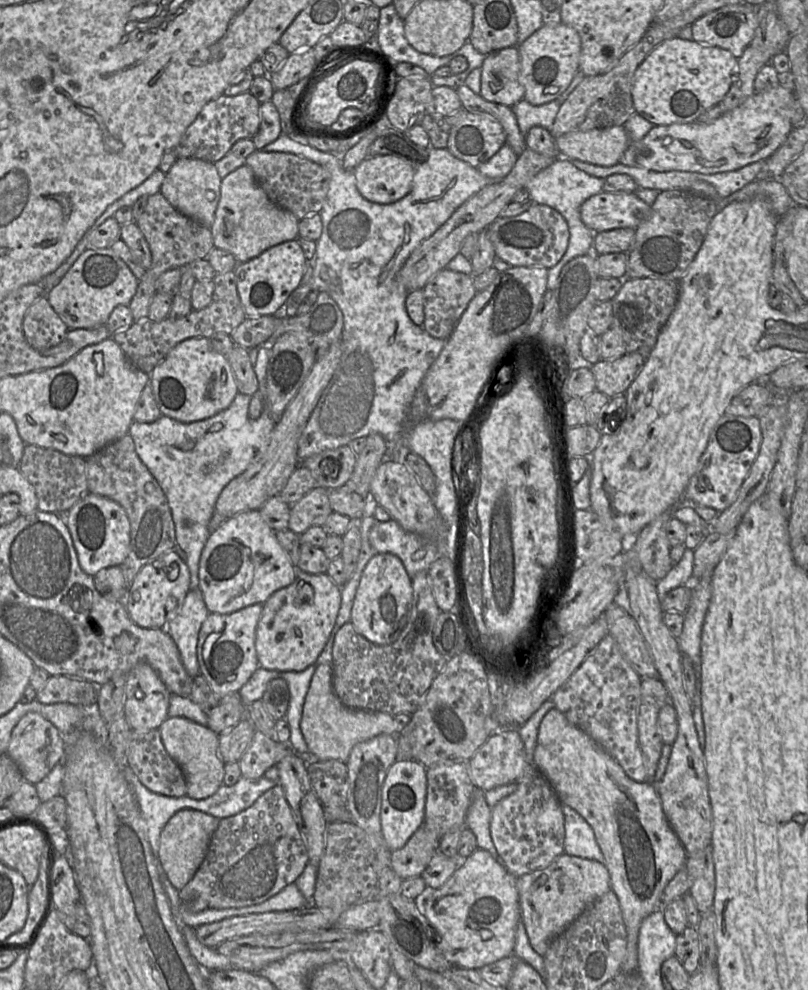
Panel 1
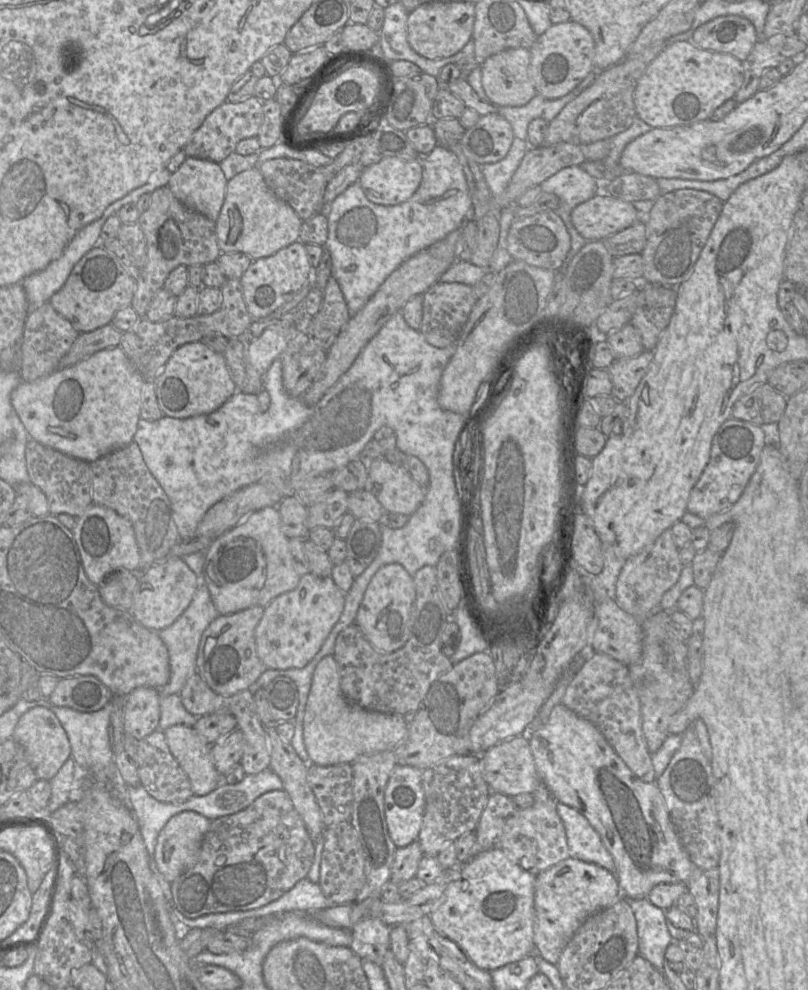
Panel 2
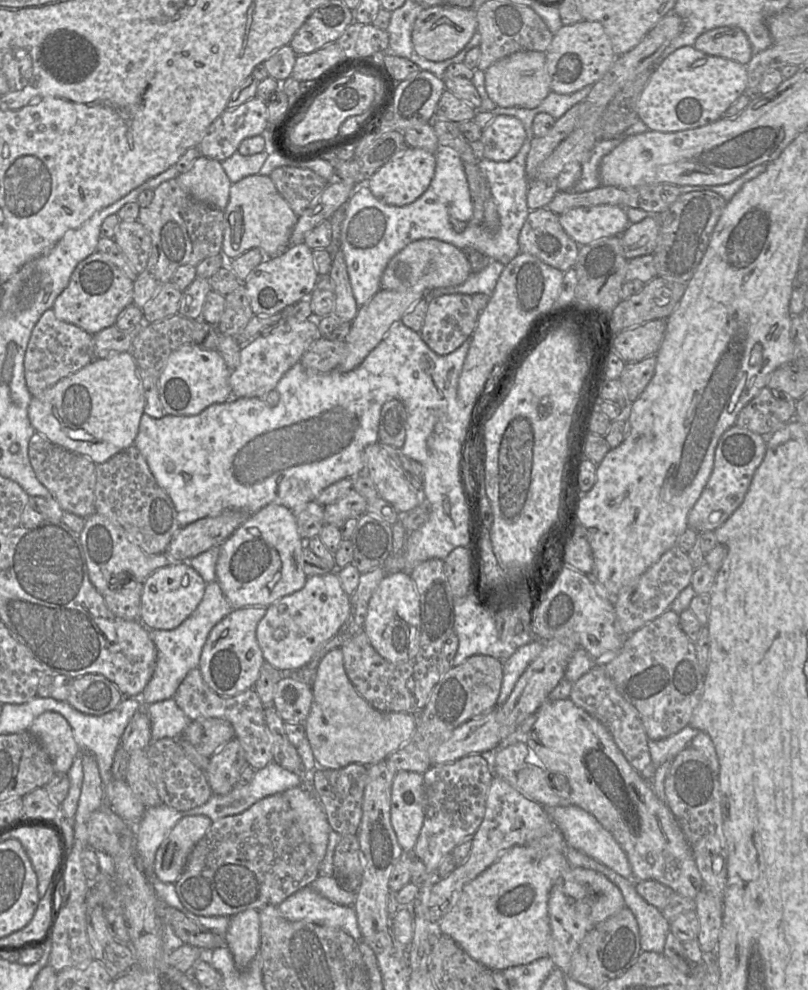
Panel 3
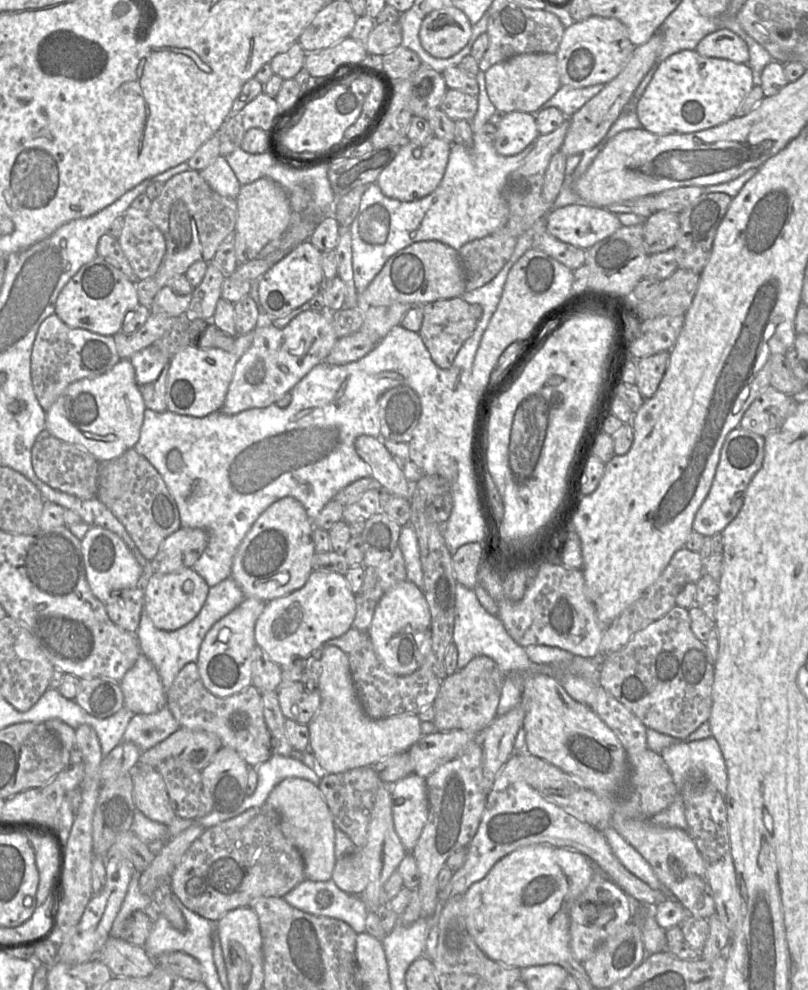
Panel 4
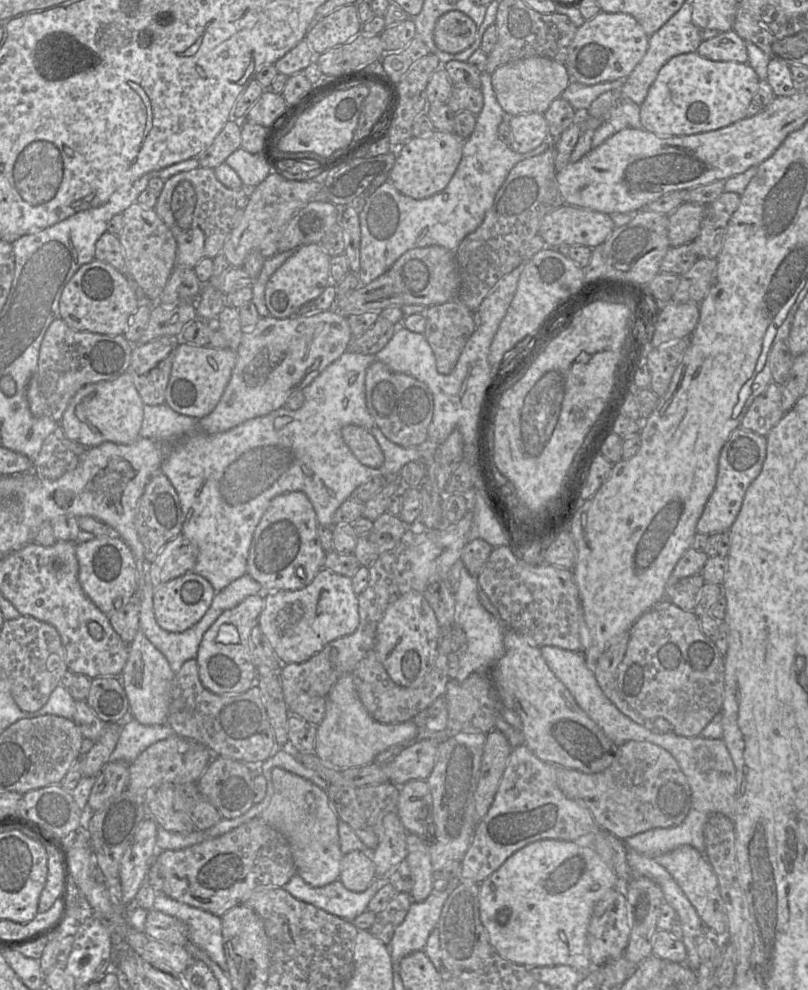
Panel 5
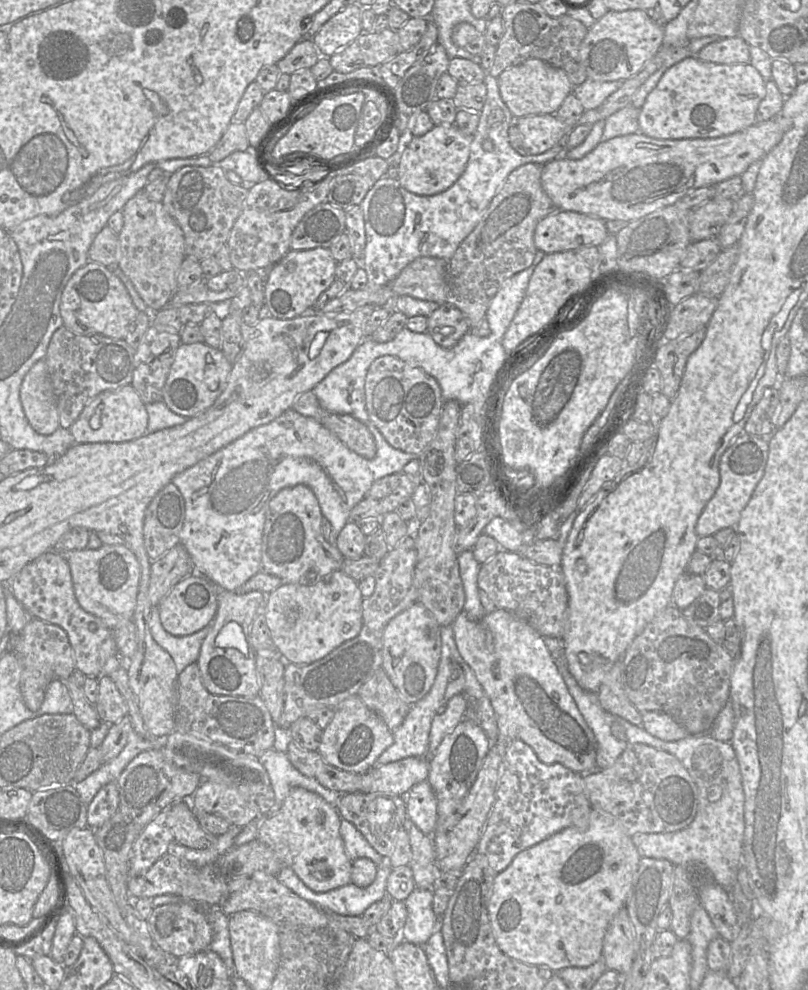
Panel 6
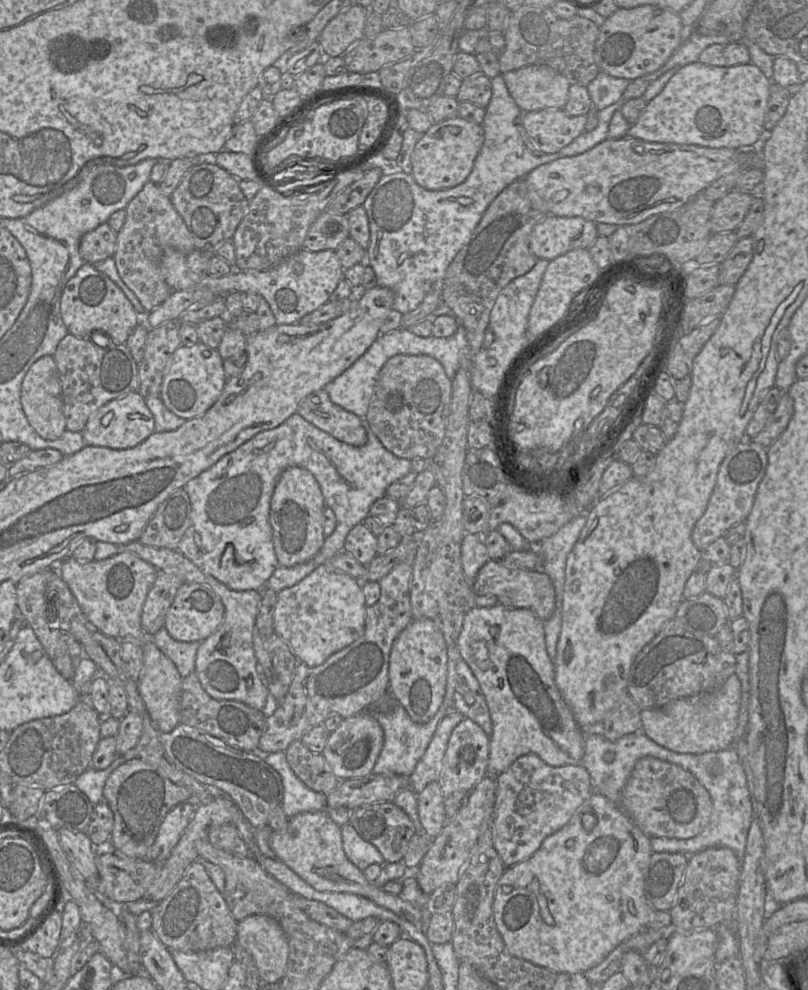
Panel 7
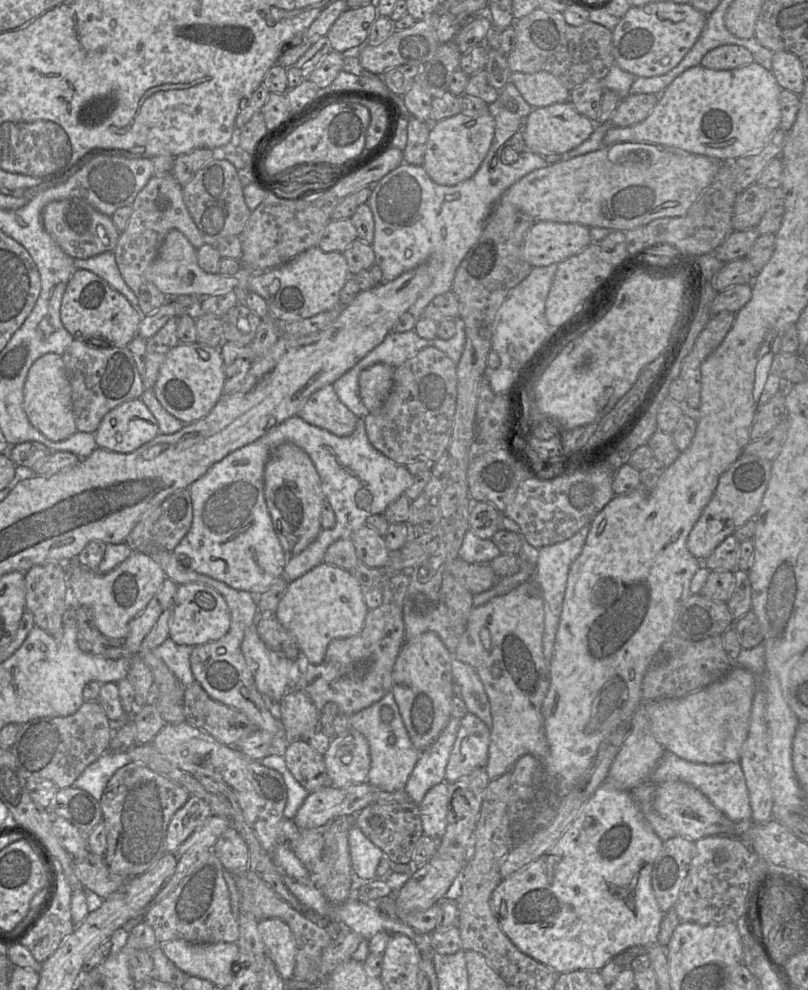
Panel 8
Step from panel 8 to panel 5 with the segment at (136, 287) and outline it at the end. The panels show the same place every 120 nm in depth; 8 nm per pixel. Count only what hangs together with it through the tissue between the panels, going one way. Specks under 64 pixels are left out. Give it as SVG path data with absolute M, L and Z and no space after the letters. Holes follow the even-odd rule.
M134 202L122 215L123 228L118 238L123 249L128 275L139 287L143 297L156 303L175 267L177 242L154 209L144 208Z

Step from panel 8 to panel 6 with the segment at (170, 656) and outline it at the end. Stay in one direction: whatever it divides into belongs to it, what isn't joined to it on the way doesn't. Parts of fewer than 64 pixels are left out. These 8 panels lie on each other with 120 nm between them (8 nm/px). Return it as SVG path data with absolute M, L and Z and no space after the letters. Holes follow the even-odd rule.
M152 606L149 618L150 633L155 642L173 659L178 674L189 664L197 663L203 640L210 631L210 625L186 636L173 636L163 628L158 606Z

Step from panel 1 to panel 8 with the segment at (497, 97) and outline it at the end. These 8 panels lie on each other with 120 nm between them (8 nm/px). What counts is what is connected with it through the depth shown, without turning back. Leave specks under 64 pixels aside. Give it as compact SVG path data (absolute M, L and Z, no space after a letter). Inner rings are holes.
M541 71L532 74L512 72L510 82L516 86L532 108L564 103L570 99L570 91L557 77L548 72Z

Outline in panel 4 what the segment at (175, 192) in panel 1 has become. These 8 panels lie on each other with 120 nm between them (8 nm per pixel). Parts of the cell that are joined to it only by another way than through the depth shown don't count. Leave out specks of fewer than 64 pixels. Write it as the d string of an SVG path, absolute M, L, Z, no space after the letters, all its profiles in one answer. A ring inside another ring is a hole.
M218 156L199 173L208 185L220 195L232 199L237 198L241 184L226 161L225 156Z

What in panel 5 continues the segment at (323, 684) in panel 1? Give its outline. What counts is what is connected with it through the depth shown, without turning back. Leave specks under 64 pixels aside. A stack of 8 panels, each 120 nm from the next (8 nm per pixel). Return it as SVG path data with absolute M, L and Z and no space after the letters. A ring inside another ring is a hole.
M344 673L337 679L326 696L326 712L323 720L317 725L314 753L329 768L348 769L372 763L378 754L387 749L402 748L414 742L417 734L418 728L413 719L395 724L383 724L376 721L358 697L352 673Z

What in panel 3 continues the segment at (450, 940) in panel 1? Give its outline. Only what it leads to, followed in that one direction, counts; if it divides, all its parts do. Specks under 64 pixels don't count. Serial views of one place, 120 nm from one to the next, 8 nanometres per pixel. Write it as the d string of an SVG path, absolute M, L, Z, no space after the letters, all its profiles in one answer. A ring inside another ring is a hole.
M514 846L465 884L453 908L438 922L441 933L449 935L471 958L491 970L529 964L548 957L550 922L548 899L555 881L572 866L564 853L537 855L526 846Z

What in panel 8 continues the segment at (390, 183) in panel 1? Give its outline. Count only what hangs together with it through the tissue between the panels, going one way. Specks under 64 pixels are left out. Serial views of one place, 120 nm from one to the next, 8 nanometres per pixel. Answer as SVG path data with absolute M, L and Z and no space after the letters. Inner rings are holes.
M490 112L484 115L458 113L432 123L422 165L430 179L439 185L452 186L471 178L489 151L494 127Z

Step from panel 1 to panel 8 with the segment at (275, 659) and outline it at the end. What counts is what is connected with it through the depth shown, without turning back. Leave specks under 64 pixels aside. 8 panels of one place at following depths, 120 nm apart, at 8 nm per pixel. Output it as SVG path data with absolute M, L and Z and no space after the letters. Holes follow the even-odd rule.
M322 562L288 583L275 617L296 638L304 661L319 665L333 640L349 638L362 631L368 610L365 589L353 574Z

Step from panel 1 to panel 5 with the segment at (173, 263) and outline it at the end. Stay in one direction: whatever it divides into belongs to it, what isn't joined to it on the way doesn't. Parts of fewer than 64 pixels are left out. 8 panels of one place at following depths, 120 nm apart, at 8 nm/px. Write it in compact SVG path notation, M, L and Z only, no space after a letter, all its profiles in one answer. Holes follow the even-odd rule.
M198 167L189 171L179 172L172 177L168 178L164 182L164 186L158 196L157 203L153 208L161 220L165 223L165 225L170 229L172 232L176 242L177 242L177 252L176 252L176 259L175 259L175 267L188 267L194 268L203 258L215 258L223 248L223 245L228 238L229 234L237 224L238 220L243 215L243 212L248 203L248 189L244 187L240 188L239 190L232 190L224 186L216 177L214 173L214 169L211 168L204 168Z

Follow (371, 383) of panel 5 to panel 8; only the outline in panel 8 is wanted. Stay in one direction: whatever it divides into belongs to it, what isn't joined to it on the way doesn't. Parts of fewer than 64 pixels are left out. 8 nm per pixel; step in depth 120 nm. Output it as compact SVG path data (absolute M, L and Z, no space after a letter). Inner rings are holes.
M426 347L394 369L394 385L384 406L377 413L364 417L370 443L397 464L407 465L419 459L437 462L447 453L457 399L457 365L441 350Z

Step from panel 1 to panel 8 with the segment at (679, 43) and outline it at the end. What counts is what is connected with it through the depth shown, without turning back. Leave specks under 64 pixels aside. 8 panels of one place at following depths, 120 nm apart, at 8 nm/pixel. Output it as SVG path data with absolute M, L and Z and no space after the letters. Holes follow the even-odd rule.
M754 61L731 70L693 66L665 88L644 121L630 127L609 127L603 146L646 143L676 147L718 161L735 160L758 151L780 129L781 90L773 73Z

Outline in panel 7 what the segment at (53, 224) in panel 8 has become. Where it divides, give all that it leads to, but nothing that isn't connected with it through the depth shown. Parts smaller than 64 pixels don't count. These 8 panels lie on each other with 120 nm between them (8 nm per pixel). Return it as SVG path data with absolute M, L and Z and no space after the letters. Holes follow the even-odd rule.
M105 222L82 236L79 253L85 263L97 263L114 255L116 242L117 233Z

